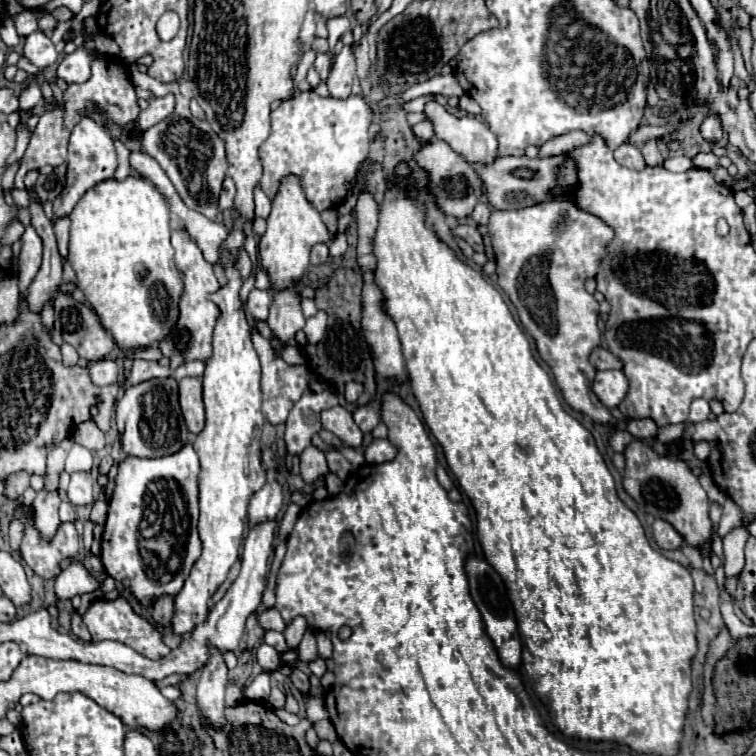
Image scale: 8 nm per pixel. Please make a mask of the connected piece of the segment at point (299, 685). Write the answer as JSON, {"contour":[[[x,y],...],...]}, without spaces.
{"contour":[[[290,665],[292,673],[290,673],[290,679],[294,683],[294,687],[300,691],[300,693],[306,693],[310,689],[310,683],[308,683],[308,675],[304,671],[300,671],[300,667],[296,665]]]}

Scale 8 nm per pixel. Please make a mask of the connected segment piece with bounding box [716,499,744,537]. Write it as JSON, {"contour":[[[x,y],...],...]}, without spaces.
{"contour":[[[728,499],[728,513],[722,513],[722,519],[720,519],[720,525],[716,527],[716,533],[720,537],[724,537],[726,533],[730,533],[732,529],[736,527],[742,527],[742,521],[744,521],[744,513],[742,509],[738,509],[738,505]]]}

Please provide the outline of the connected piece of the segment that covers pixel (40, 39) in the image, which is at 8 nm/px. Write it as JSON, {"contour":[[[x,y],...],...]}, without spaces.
{"contour":[[[36,31],[32,35],[26,37],[26,43],[24,43],[24,57],[28,57],[36,67],[48,67],[52,63],[56,63],[56,49],[52,45],[52,41],[48,39],[46,33],[42,31]]]}

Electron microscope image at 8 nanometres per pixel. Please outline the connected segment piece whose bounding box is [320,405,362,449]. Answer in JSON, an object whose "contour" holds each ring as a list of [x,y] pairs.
{"contour":[[[338,405],[338,407],[326,409],[320,413],[320,419],[322,419],[322,429],[328,429],[334,435],[338,435],[344,445],[354,447],[354,449],[362,445],[362,431],[354,423],[352,413],[346,411],[344,407]]]}

